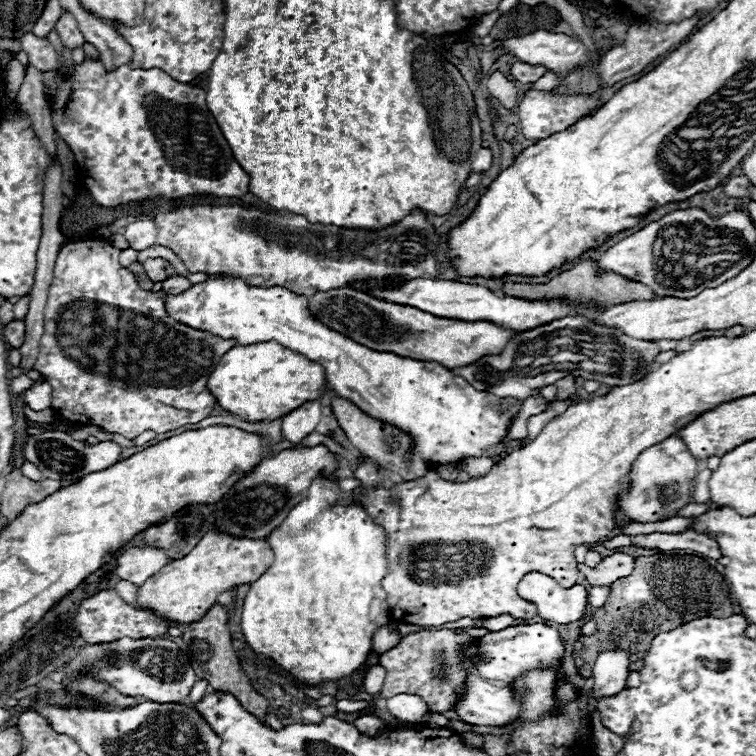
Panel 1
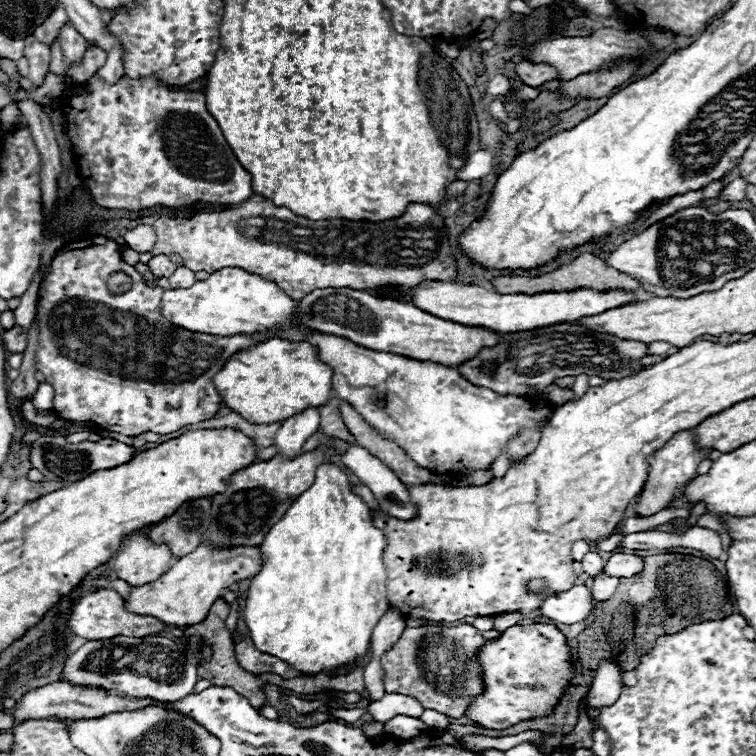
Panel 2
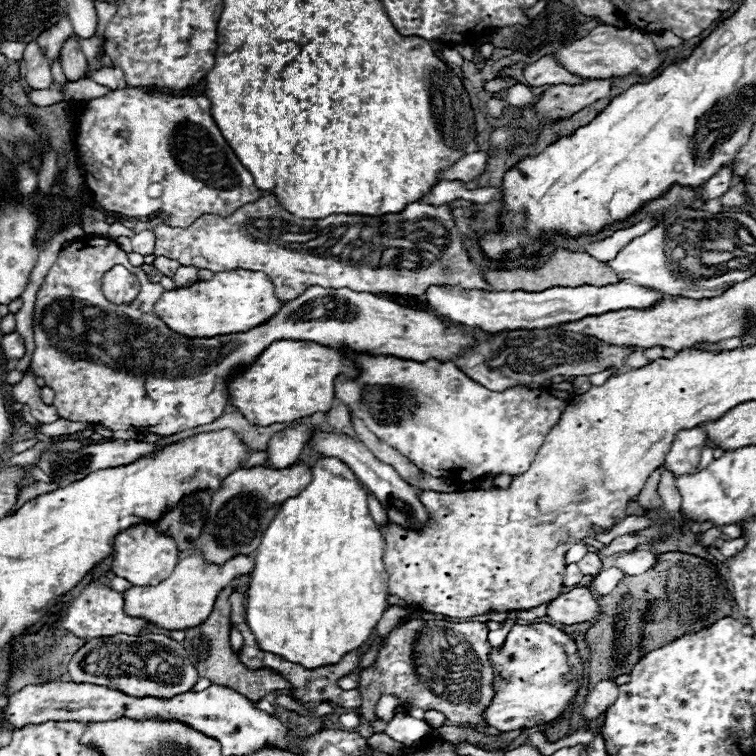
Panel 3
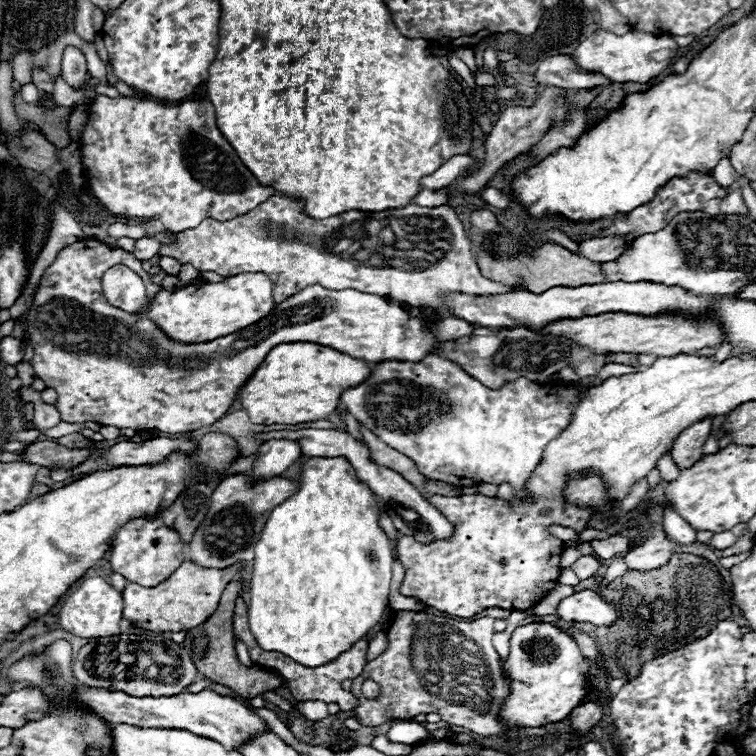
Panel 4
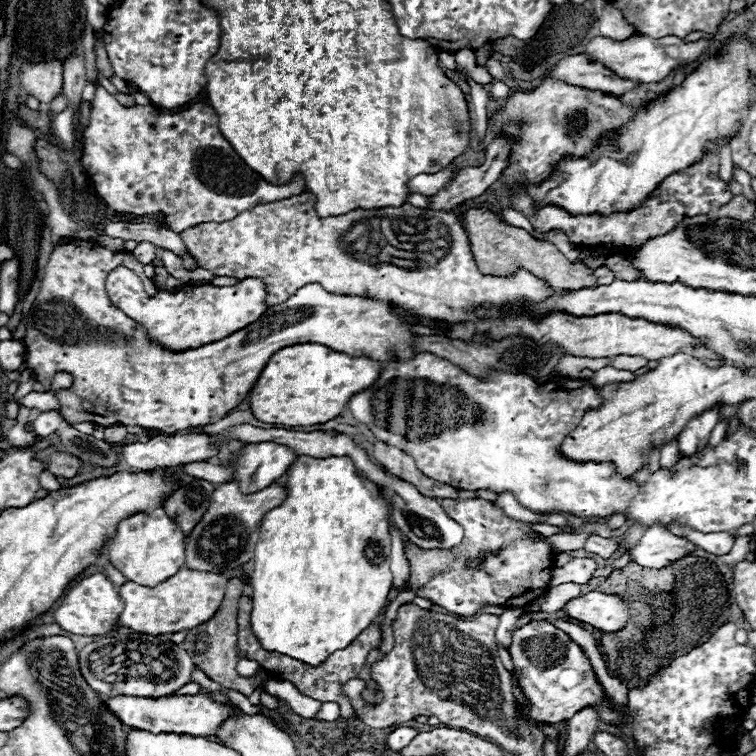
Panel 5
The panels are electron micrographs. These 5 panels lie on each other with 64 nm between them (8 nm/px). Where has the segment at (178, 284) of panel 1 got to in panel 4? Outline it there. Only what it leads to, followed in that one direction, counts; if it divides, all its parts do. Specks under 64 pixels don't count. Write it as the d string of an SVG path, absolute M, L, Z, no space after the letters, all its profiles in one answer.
M184 264L184 266L180 268L180 274L178 274L180 286L186 286L186 284L190 284L190 282L196 278L196 274L198 274L198 270L196 270L192 264Z

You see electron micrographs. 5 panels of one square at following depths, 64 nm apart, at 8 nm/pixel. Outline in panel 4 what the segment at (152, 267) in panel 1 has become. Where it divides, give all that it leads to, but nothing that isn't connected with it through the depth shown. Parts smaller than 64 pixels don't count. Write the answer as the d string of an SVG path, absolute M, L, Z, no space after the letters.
M160 256L160 268L162 268L166 274L170 274L170 276L178 276L178 272L180 272L180 262L174 260L174 258L170 258L170 256Z

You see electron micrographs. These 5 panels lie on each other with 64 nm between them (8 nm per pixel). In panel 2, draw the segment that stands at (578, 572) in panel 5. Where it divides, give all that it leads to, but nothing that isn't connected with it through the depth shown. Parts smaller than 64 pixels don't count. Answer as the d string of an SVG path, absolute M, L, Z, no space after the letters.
M588 552L584 556L584 560L582 560L582 566L584 566L584 572L588 576L594 576L604 568L604 558L600 554L596 554L596 552Z

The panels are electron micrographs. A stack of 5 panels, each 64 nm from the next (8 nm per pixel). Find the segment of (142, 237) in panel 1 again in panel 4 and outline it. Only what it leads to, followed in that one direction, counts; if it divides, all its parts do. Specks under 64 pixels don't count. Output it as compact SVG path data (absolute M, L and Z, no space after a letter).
M142 238L142 240L136 240L136 250L134 250L134 256L138 260L148 260L148 258L154 258L158 254L160 246L154 238Z

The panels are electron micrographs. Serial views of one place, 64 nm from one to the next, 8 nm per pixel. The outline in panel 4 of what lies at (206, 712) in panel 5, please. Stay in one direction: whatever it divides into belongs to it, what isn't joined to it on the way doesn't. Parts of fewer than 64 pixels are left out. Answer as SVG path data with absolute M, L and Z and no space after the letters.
M80 686L78 700L112 724L132 724L132 726L140 726L140 728L188 730L196 736L206 736L206 738L220 742L226 750L236 750L240 744L250 740L256 732L268 728L268 724L258 714L248 710L242 702L226 698L226 696L218 696L212 690L202 690L198 694L182 692L176 696L136 698L136 696L128 696L124 692L108 692L102 688Z

